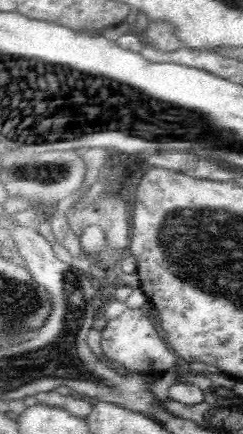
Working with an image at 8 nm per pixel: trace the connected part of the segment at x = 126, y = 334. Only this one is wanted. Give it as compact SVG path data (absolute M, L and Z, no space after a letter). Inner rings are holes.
M144 307L140 309L127 308L120 317L109 321L101 333L101 348L110 359L120 362L131 372L157 376L171 369L177 363L176 355L168 350L166 343L158 337L154 328L155 321L150 318Z

